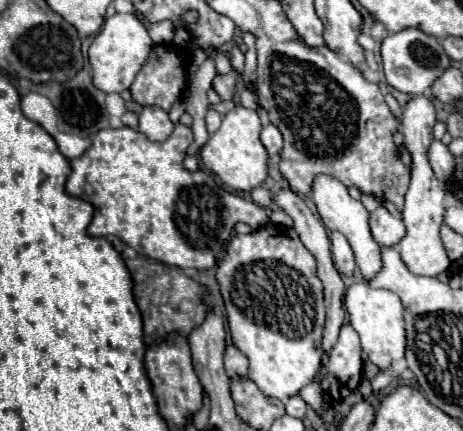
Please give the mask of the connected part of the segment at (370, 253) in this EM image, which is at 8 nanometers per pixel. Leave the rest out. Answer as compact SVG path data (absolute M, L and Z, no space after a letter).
M318 174L314 178L314 182L312 182L312 194L310 196L312 196L314 204L316 204L316 210L318 210L320 218L322 218L322 222L324 222L324 226L330 228L330 230L342 232L348 238L348 242L350 242L350 246L354 250L356 264L358 264L362 276L366 280L372 278L380 270L380 266L382 266L382 262L380 262L380 246L374 242L374 238L370 234L370 228L368 228L368 210L362 206L362 202L350 198L348 188L338 178L334 178L330 174Z

